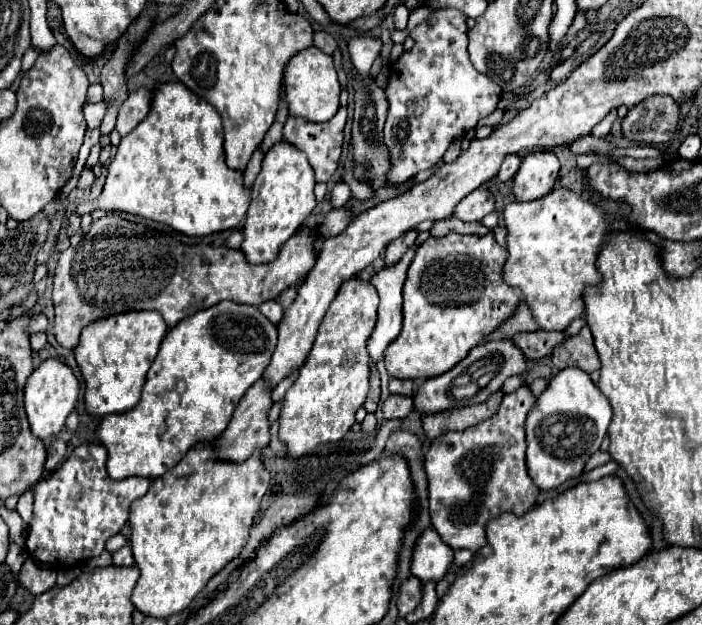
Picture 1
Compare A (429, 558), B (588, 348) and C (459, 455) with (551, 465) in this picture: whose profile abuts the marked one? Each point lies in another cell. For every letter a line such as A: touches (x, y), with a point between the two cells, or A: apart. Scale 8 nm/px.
A: apart
B: touches (574, 366)
C: touches (526, 447)

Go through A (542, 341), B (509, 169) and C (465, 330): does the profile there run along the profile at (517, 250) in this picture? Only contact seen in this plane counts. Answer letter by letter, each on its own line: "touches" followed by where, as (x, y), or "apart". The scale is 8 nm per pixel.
A: touches (551, 330)
B: apart
C: touches (507, 282)

